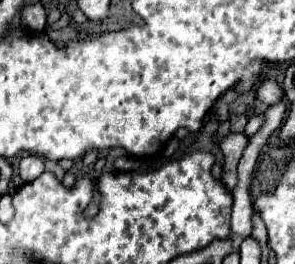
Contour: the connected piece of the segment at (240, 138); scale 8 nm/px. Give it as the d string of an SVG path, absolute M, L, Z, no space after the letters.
M228 134L220 144L220 150L224 154L222 182L228 186L228 190L232 190L236 186L236 164L240 160L246 144L248 144L248 138L244 134Z

